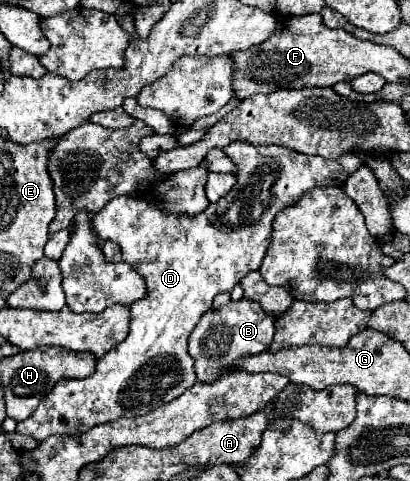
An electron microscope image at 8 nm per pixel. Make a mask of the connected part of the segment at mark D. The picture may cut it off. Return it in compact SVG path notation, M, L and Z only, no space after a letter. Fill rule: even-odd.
M236 141L224 149L228 157L238 165L236 185L232 191L216 203L210 203L206 211L188 217L166 213L146 199L138 197L114 197L104 205L102 211L92 219L92 227L102 241L114 241L122 247L122 257L128 265L132 265L146 281L146 297L136 301L130 307L130 333L128 337L110 349L96 363L96 371L86 379L62 379L58 381L40 401L36 411L18 423L16 431L28 435L36 441L46 439L50 435L72 435L74 431L88 431L100 423L116 421L120 417L138 417L154 411L156 407L180 397L186 389L190 389L198 379L194 373L194 359L188 353L188 337L200 317L212 307L212 299L222 291L232 291L240 279L256 271L262 265L264 253L268 249L272 221L278 211L296 203L308 189L314 187L342 187L348 175L352 175L364 161L356 153L344 153L338 161L328 161L324 157L304 157L302 153L294 153L292 149L278 145L246 145Z

